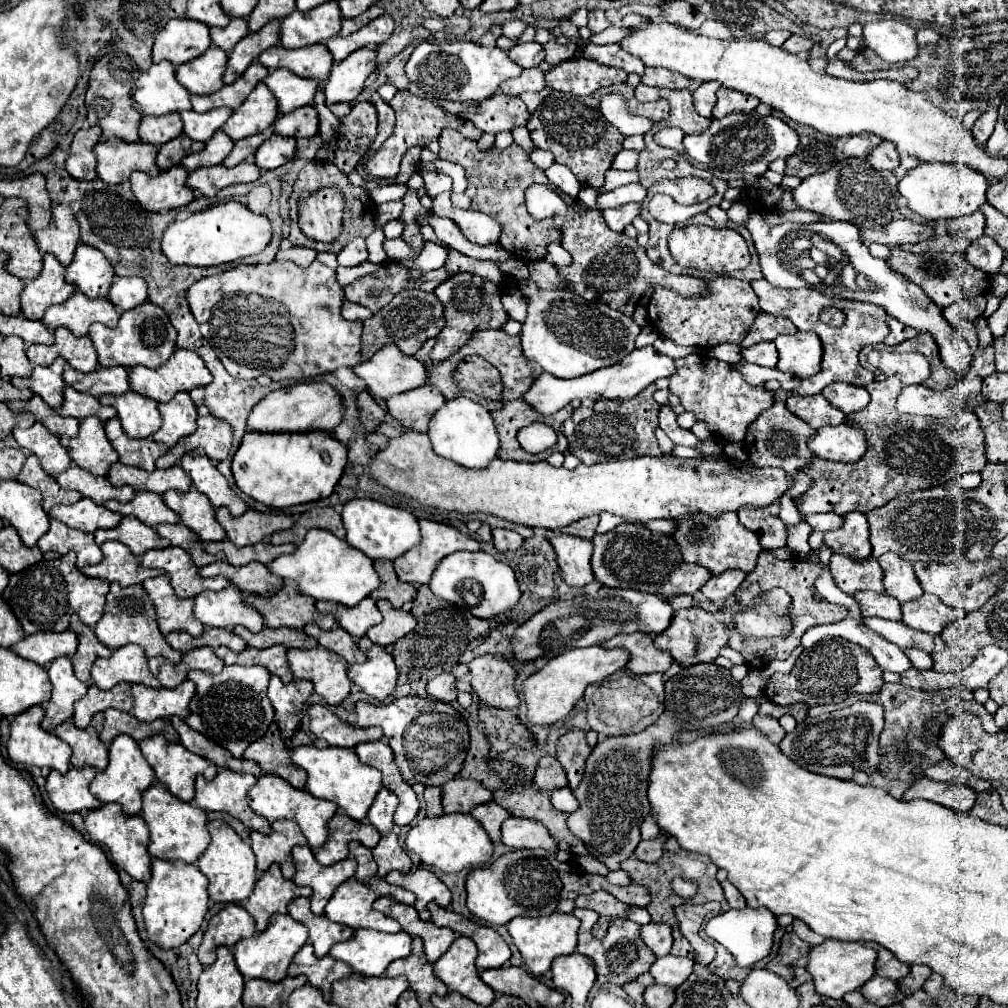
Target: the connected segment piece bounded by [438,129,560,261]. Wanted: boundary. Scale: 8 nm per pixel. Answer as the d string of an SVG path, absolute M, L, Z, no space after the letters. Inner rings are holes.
M444 129L438 137L440 141L440 159L458 163L466 169L468 175L468 197L472 199L472 209L488 213L496 217L502 225L500 245L516 259L522 261L538 261L544 259L546 247L552 241L560 241L560 231L552 227L552 221L538 221L526 211L526 189L532 183L544 183L548 185L548 177L544 175L544 169L536 167L530 161L530 155L516 143L512 143L508 149L490 147L482 151L478 147L478 141L464 139L460 131L456 129Z

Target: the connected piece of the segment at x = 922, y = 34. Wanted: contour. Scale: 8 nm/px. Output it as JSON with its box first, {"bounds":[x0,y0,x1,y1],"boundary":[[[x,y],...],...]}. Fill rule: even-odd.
{"bounds":[916,27,940,45],"boundary":[[[922,27],[922,29],[918,29],[916,39],[918,39],[920,45],[924,45],[924,43],[936,43],[940,39],[940,35],[934,29],[930,29],[930,27]]]}

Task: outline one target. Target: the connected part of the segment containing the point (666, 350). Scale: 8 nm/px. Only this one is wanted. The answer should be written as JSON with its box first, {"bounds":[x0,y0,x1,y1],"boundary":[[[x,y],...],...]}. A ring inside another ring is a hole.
{"bounds":[653,337,695,359],"boundary":[[[659,337],[653,346],[661,353],[671,356],[674,359],[685,357],[686,355],[695,353],[694,348],[689,346],[679,346],[673,341],[665,337]]]}

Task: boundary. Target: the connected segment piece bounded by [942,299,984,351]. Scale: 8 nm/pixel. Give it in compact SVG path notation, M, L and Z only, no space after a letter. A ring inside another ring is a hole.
M962 299L946 309L942 309L948 323L954 327L954 331L970 345L972 351L978 349L978 337L976 337L976 319L984 311L984 301L976 299Z

